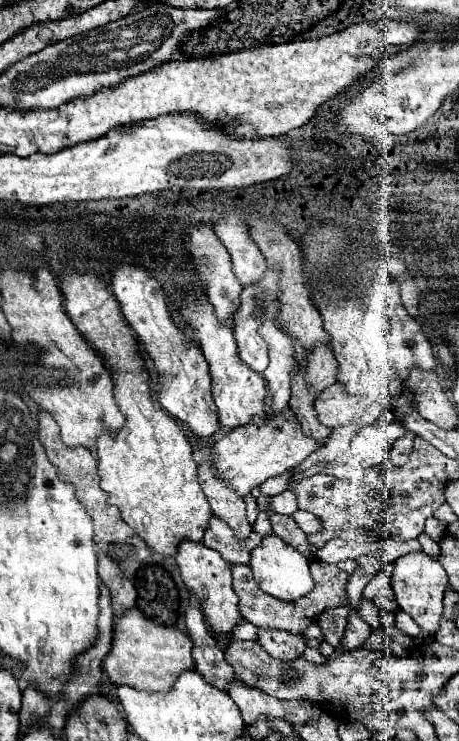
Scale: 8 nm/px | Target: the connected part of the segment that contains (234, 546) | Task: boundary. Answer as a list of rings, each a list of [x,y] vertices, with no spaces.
[[[212,515],[202,541],[206,543],[206,547],[212,547],[218,553],[222,553],[222,557],[228,563],[248,563],[248,555],[252,549],[260,545],[260,539],[262,535],[258,535],[256,531],[252,531],[248,539],[238,539],[234,531],[226,527],[226,523],[218,521],[216,515]]]

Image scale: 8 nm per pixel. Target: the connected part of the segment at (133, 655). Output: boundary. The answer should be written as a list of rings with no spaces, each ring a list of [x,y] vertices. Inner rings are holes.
[[[136,607],[126,609],[114,619],[114,647],[104,659],[104,671],[118,685],[130,685],[148,691],[168,691],[184,669],[194,669],[192,663],[192,641],[180,629],[154,623],[146,619]]]

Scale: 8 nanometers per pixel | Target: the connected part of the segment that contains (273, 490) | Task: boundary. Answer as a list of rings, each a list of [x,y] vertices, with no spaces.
[[[286,471],[286,473],[282,473],[280,477],[268,479],[266,483],[262,483],[262,485],[260,485],[260,489],[262,489],[262,495],[270,495],[270,497],[274,497],[274,495],[282,493],[288,481],[290,481],[290,473],[288,473],[288,471]]]

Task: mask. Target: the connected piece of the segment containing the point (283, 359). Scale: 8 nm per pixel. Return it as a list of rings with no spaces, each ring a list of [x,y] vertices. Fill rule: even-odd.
[[[262,323],[260,335],[270,347],[270,363],[262,375],[268,381],[268,389],[272,395],[272,413],[280,413],[288,409],[290,369],[294,367],[294,351],[286,335],[274,323]]]

